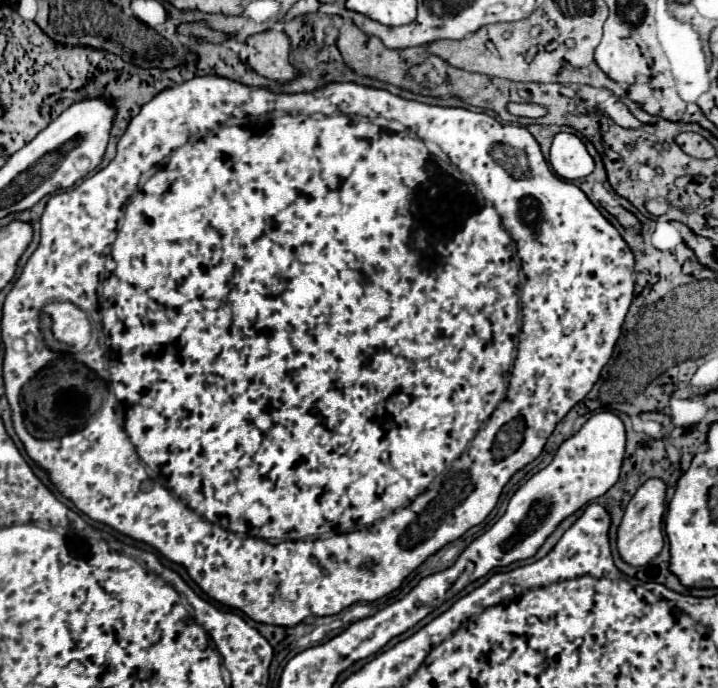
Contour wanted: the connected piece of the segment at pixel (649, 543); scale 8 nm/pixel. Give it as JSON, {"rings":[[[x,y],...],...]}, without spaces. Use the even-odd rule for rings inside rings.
{"rings":[[[649,479],[631,497],[621,525],[617,529],[617,551],[621,559],[633,567],[647,565],[663,549],[663,515],[665,515],[665,483],[661,479]]]}

